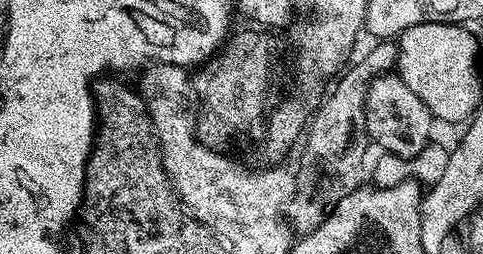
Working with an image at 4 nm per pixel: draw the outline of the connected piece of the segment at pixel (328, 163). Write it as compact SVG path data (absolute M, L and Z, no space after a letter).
M380 39L375 44L361 61L353 60L339 74L338 80L331 86L333 89L329 91L328 98L317 109L315 106L306 126L302 137L304 150L300 153L300 166L294 169L296 194L286 206L286 220L297 234L314 231L327 217L329 209L365 184L364 156L370 150L370 138L364 103L372 80L396 69L398 48L397 42L392 39Z

